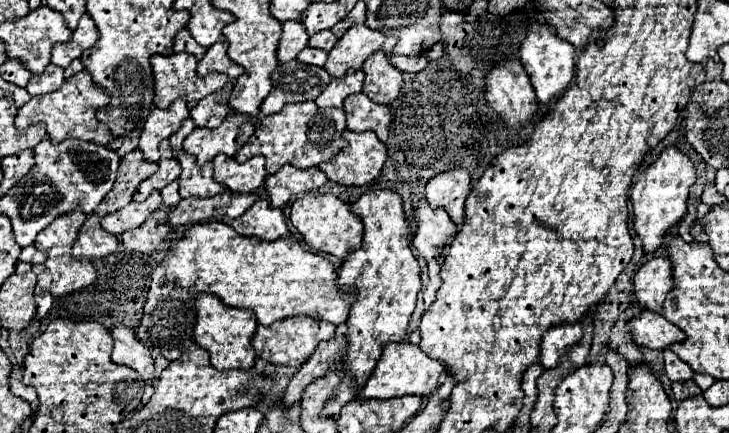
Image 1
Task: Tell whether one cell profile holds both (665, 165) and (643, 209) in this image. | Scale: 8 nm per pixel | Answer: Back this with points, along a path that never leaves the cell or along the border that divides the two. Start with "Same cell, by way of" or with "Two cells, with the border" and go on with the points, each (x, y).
Same cell, by way of (667, 191)

